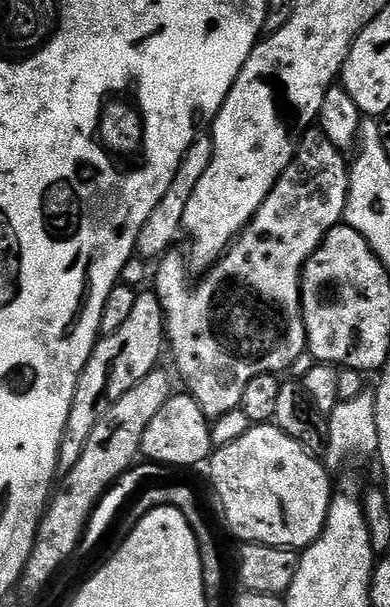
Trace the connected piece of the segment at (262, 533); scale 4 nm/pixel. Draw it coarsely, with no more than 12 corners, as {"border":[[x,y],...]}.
{"border":[[275,423],[206,468],[240,542],[303,550],[333,477]]}

